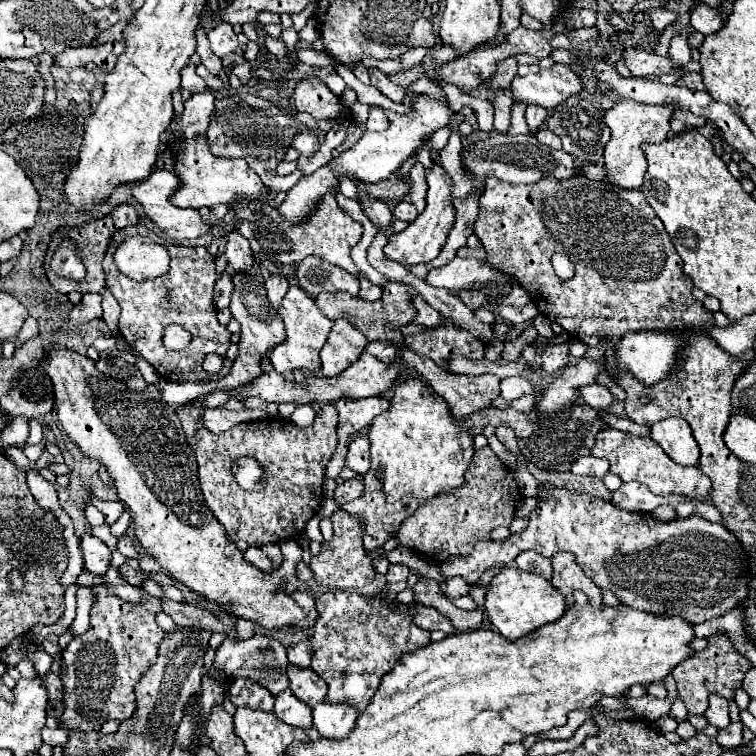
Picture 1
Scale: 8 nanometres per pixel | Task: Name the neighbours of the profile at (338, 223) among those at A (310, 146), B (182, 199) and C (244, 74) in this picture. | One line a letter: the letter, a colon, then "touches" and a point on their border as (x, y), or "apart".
A: apart
B: touches (247, 198)
C: apart

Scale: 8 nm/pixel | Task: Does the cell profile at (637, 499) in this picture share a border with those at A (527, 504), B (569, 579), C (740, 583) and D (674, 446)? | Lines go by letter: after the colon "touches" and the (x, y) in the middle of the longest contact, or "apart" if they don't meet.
A: apart
B: apart
C: touches (628, 510)
D: apart

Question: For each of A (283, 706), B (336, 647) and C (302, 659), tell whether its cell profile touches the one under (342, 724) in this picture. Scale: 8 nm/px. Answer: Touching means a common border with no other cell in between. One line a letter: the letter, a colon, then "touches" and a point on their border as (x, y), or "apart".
A: touches (312, 716)
B: touches (343, 702)
C: apart

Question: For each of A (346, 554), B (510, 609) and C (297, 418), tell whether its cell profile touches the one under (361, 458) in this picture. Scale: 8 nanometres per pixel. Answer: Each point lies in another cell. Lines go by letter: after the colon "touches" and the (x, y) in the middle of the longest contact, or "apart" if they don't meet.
A: apart
B: apart
C: apart

